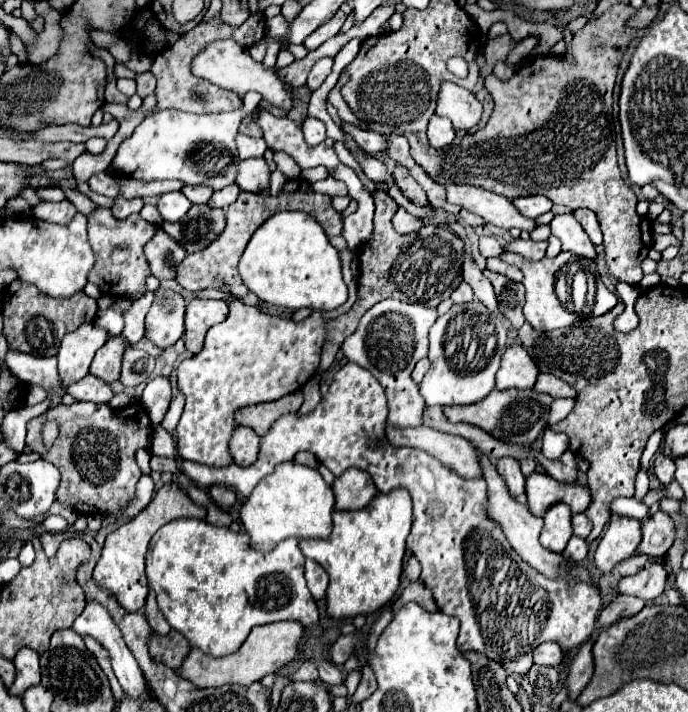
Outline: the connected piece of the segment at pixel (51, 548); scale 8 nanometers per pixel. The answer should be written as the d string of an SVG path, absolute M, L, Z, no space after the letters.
M61 531L61 533L41 533L41 535L39 535L39 539L41 539L41 545L43 545L45 555L47 555L47 557L55 555L55 553L57 553L59 543L61 543L65 537L69 537L69 533L67 533L67 531Z

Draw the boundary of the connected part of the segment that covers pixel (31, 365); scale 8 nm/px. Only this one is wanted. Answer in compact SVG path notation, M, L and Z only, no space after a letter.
M9 349L5 355L5 365L27 385L41 385L49 391L49 399L57 391L67 391L59 383L57 375L57 359L55 357L33 357L29 353L19 353Z

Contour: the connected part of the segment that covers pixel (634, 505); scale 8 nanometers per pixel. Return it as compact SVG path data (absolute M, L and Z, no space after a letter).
M615 499L609 505L611 511L621 511L621 516L642 520L647 515L647 505L635 499Z

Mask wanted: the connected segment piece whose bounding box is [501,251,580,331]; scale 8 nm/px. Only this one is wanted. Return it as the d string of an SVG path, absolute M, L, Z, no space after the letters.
M562 251L549 259L541 259L541 261L529 261L529 259L523 259L521 255L517 253L503 253L501 259L505 259L507 263L511 265L519 265L519 269L523 271L523 285L525 285L525 307L523 307L523 315L525 319L537 329L537 331L551 331L551 329L559 329L559 327L569 327L571 323L575 323L575 313L569 313L561 301L557 299L555 295L555 273L563 267L563 265L573 262L578 262L580 257L572 254L571 252Z

